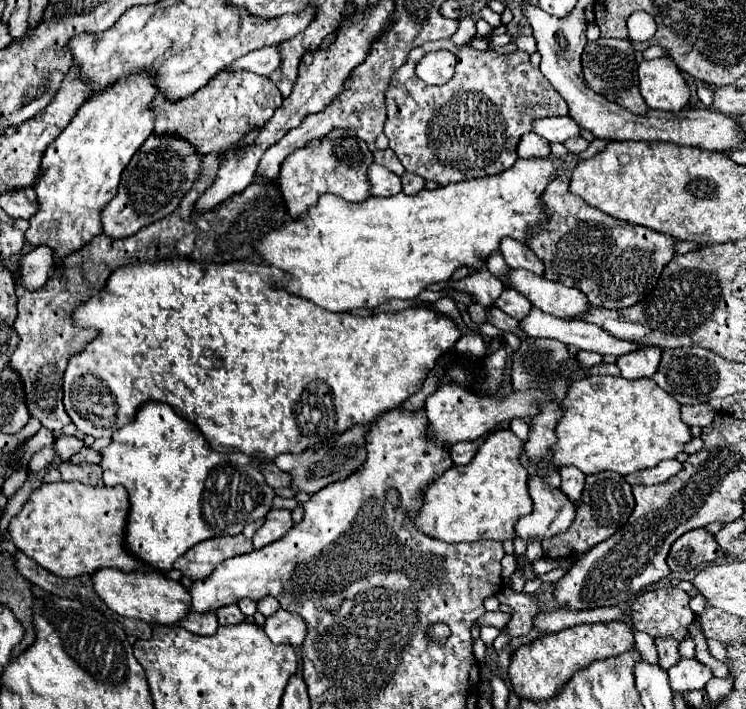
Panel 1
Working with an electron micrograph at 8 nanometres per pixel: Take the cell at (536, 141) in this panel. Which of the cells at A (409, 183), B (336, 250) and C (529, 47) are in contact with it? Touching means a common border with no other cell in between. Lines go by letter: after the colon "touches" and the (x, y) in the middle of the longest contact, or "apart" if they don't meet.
A: apart
B: touches (533, 156)
C: apart

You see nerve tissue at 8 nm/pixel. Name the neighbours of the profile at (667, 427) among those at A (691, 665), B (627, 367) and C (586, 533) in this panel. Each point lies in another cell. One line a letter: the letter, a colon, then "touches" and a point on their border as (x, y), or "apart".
A: apart
B: touches (634, 378)
C: touches (607, 470)

